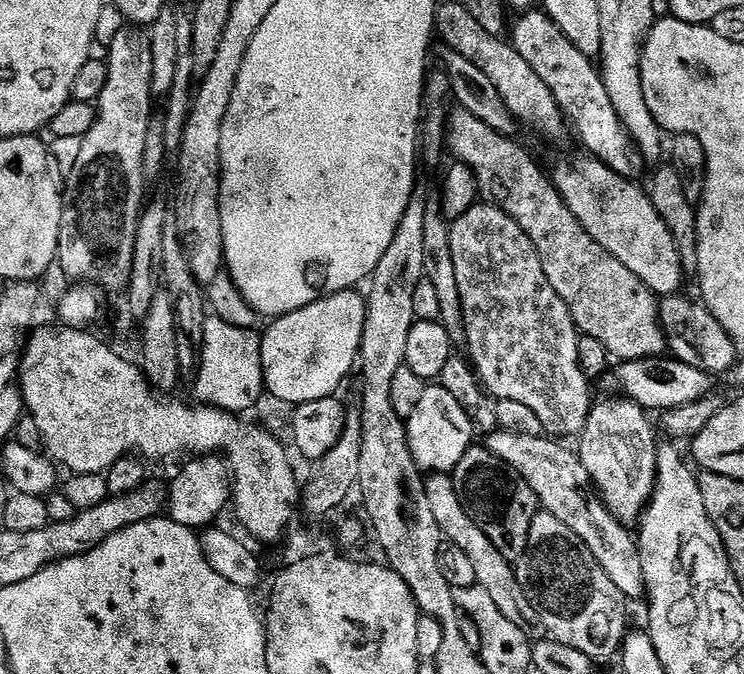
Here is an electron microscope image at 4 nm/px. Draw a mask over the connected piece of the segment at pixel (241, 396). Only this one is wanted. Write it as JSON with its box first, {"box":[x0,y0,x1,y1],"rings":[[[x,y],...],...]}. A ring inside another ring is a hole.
{"box":[194,315,265,414],"rings":[[[209,315],[204,331],[204,345],[200,355],[200,375],[196,377],[194,391],[201,405],[223,412],[248,414],[265,395],[262,370],[261,333],[250,328],[239,328],[222,322],[222,318]]]}

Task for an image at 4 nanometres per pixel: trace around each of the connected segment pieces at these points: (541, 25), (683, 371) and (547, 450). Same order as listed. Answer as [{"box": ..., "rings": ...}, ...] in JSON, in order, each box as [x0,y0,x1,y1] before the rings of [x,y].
[{"box":[510,10,646,178],"rings":[[[543,10],[525,12],[517,15],[515,20],[516,25],[510,28],[512,49],[526,60],[530,70],[534,70],[534,74],[538,74],[538,78],[546,84],[565,121],[571,127],[572,124],[576,127],[576,136],[584,143],[583,151],[600,160],[607,168],[613,168],[619,176],[636,178],[646,167],[644,155],[636,149],[624,123],[618,118],[593,61],[574,47],[570,38],[558,30],[556,23]]]},{"box":[610,358,714,414],"rings":[[[675,358],[625,360],[611,369],[610,380],[624,391],[621,393],[627,399],[652,414],[662,414],[668,408],[681,408],[690,402],[698,402],[713,391],[712,384],[714,384],[713,377],[708,373],[694,366],[686,366]]]},{"box":[486,430,645,601],"rings":[[[492,430],[486,440],[487,448],[496,457],[523,476],[530,490],[534,490],[539,507],[554,514],[558,522],[570,526],[570,530],[586,542],[586,550],[598,558],[598,566],[606,570],[610,582],[618,586],[625,598],[632,601],[640,596],[641,599],[645,595],[644,575],[637,537],[628,533],[631,531],[618,518],[614,518],[612,511],[600,499],[586,466],[580,464],[579,455],[560,444],[563,443],[556,438],[526,438],[499,430]]]}]

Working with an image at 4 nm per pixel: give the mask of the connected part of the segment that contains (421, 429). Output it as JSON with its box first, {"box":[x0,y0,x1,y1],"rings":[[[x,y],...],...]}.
{"box":[406,386,473,474],"rings":[[[429,386],[426,394],[422,394],[422,402],[418,410],[410,414],[406,421],[408,425],[408,445],[410,454],[421,473],[435,474],[438,472],[455,472],[458,462],[466,454],[466,450],[473,447],[472,440],[473,417],[462,406],[458,406],[456,399],[439,386]]]}

